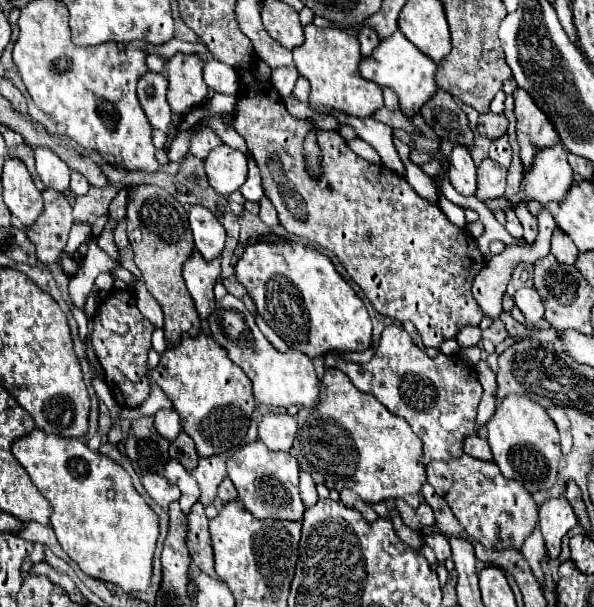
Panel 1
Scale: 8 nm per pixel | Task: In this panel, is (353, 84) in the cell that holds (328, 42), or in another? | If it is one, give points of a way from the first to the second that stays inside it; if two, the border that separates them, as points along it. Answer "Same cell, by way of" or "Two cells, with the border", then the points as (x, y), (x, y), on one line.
Same cell, by way of (336, 66)

